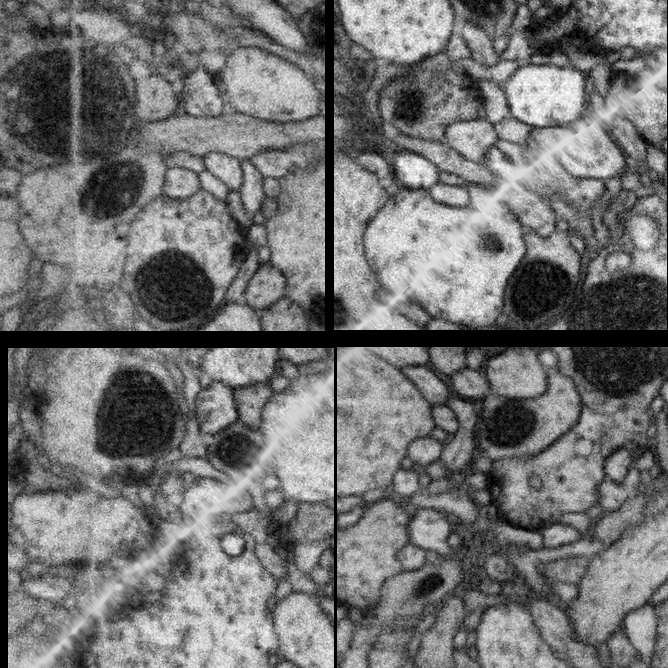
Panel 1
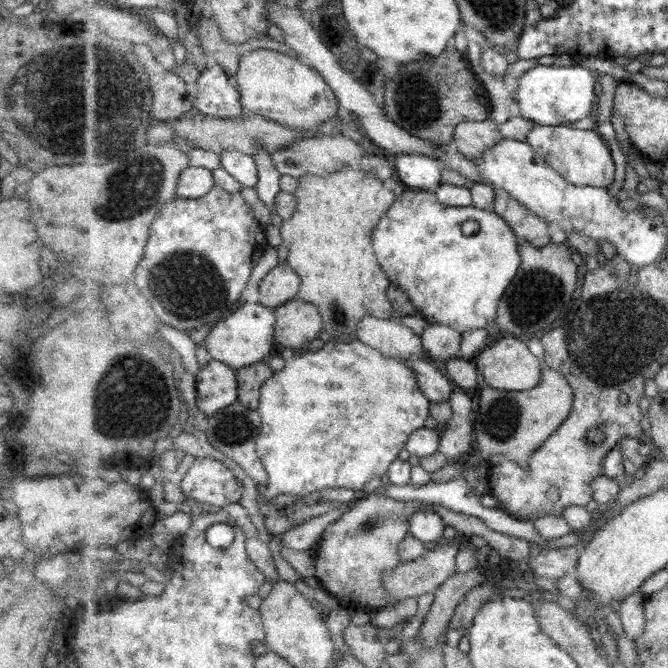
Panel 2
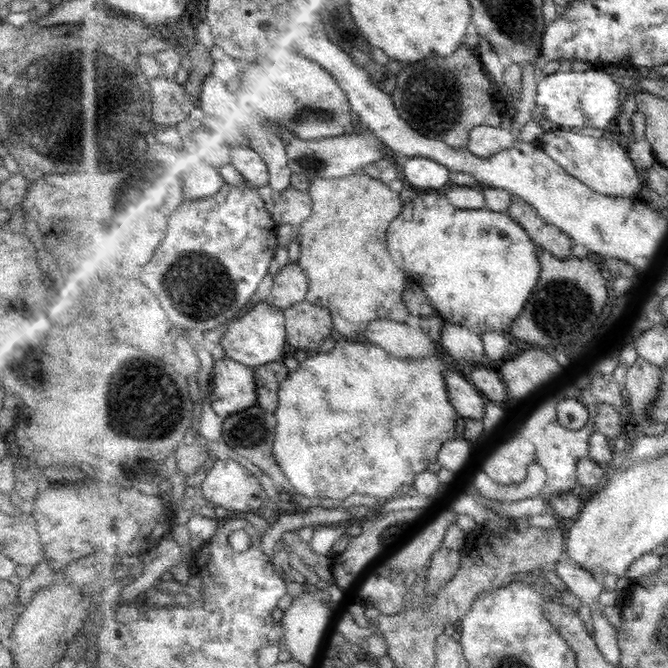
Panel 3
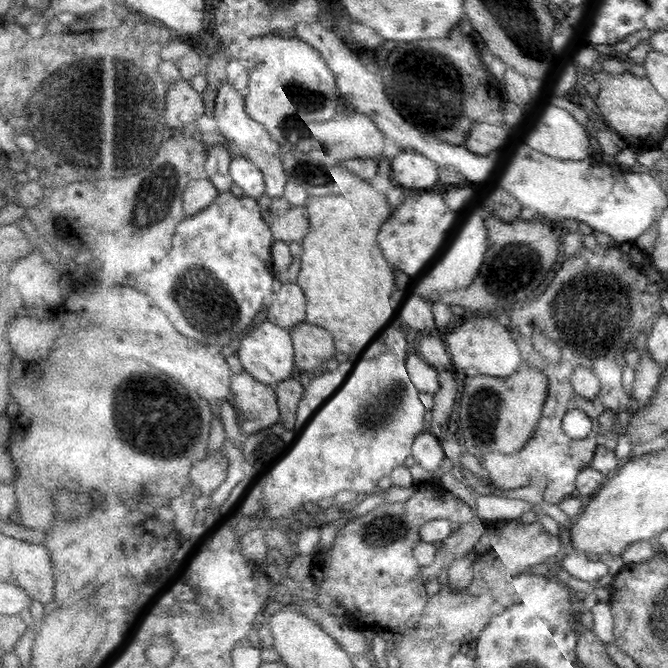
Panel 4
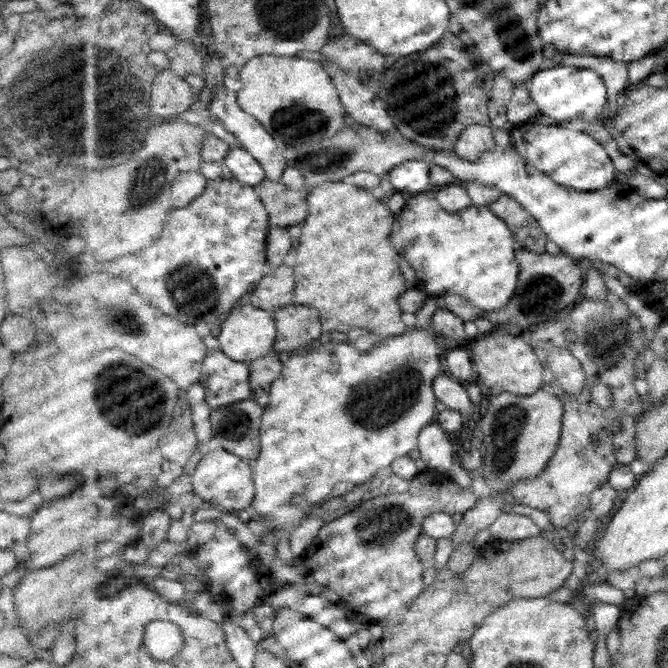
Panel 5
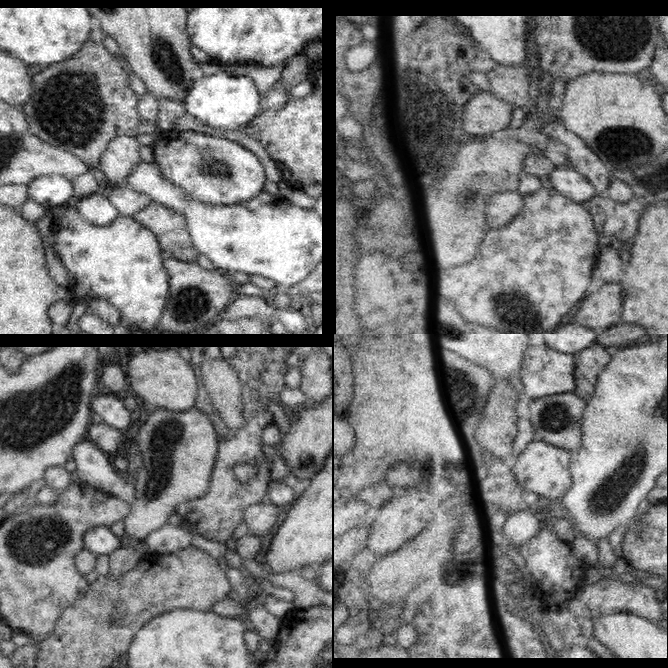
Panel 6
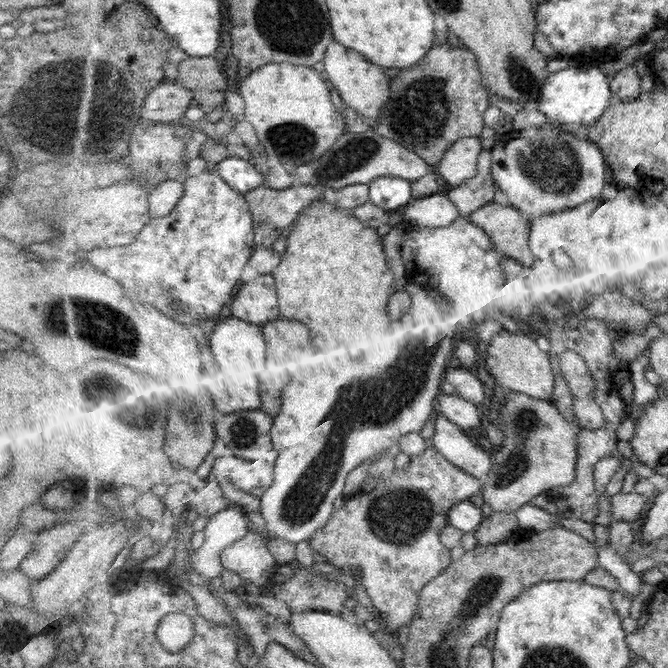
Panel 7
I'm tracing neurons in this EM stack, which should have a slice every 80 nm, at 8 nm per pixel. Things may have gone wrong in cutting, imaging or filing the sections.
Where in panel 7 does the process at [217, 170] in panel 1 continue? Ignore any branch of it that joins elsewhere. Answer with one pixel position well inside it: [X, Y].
[242, 175]

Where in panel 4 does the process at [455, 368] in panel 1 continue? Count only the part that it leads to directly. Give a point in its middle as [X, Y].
[417, 314]

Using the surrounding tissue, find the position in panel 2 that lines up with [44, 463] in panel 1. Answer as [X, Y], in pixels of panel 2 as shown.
[41, 445]

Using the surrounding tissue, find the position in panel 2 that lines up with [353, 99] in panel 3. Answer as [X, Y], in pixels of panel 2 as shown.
[342, 99]

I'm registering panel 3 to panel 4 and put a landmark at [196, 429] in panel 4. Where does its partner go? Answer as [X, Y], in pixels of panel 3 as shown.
[177, 411]

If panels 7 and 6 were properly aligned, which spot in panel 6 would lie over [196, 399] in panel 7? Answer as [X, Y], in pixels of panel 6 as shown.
[510, 385]

